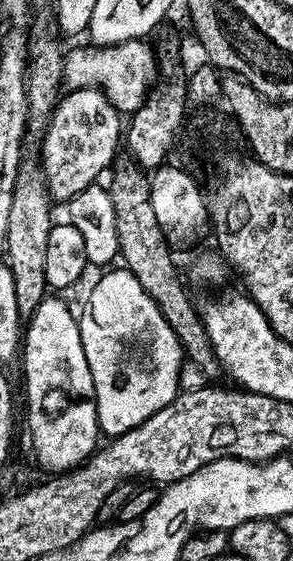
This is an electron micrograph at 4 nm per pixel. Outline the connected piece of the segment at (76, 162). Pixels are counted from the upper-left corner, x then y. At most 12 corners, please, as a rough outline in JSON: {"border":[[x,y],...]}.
{"border":[[94,87],[57,102],[38,147],[53,200],[113,166],[121,112]]}

